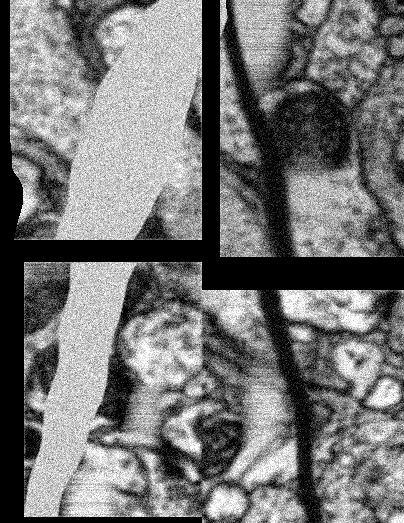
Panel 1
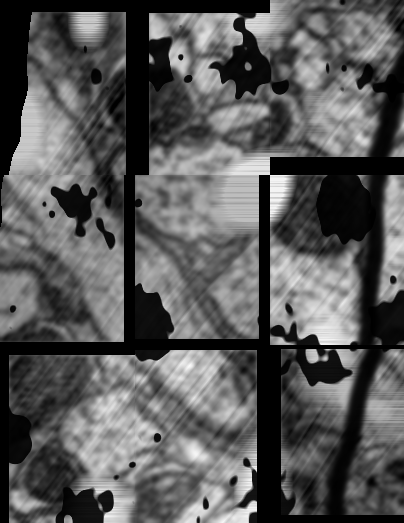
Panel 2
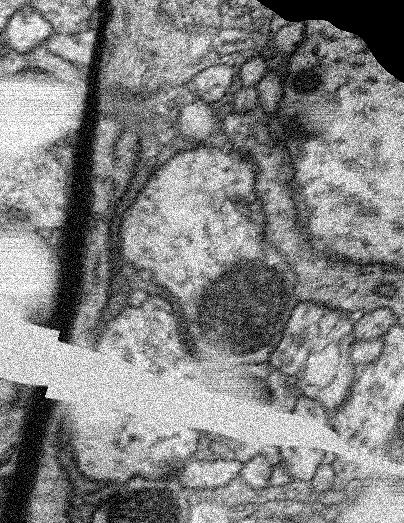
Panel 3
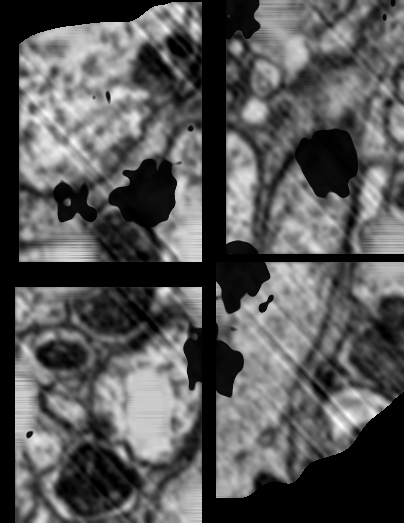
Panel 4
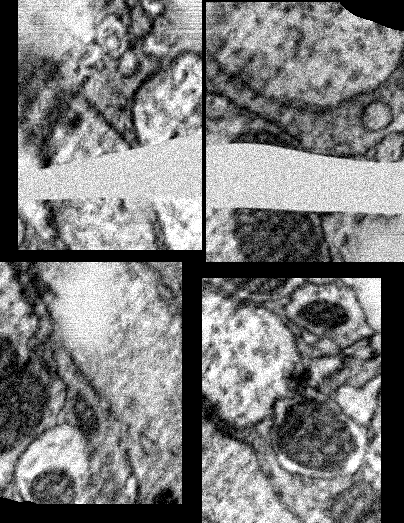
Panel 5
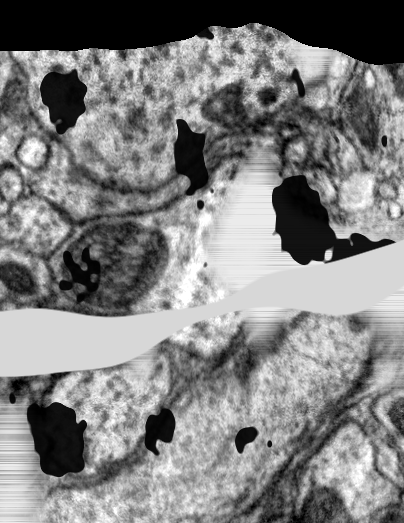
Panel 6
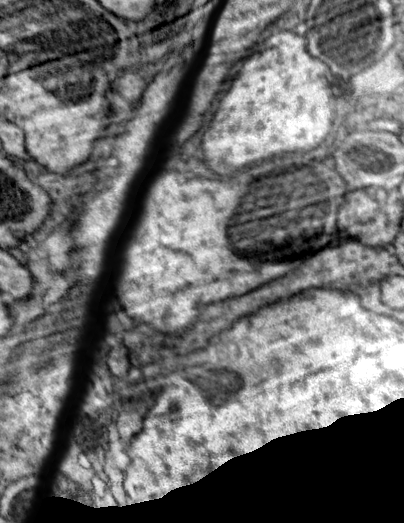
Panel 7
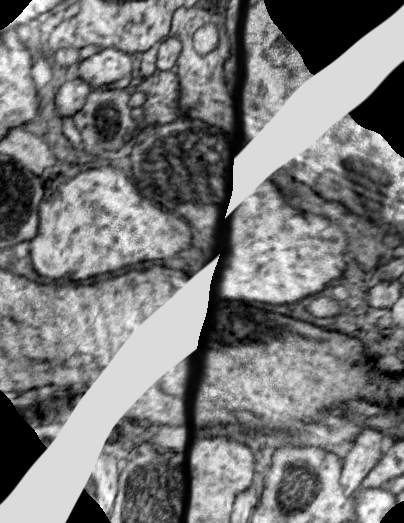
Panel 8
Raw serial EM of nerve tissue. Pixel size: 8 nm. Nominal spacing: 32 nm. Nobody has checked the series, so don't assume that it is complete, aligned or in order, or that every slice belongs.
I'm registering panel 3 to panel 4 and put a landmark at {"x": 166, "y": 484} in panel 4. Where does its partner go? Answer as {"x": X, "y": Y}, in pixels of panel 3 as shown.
{"x": 68, "y": 488}

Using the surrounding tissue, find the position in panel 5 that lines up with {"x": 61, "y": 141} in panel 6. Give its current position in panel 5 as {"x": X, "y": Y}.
{"x": 353, "y": 94}

